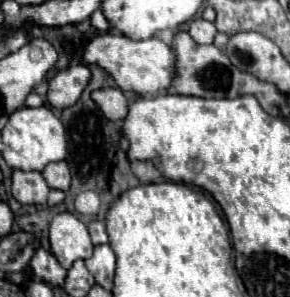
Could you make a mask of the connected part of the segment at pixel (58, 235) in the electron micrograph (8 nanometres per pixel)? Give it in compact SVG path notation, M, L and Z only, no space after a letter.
M59 212L59 214L51 220L49 226L49 242L53 256L55 256L55 258L59 260L59 264L61 264L63 268L67 268L67 270L71 268L71 264L73 264L75 260L79 260L79 258L87 260L87 258L91 258L91 254L93 254L93 244L91 244L91 236L89 236L87 226L85 226L77 216L73 216L71 212Z

